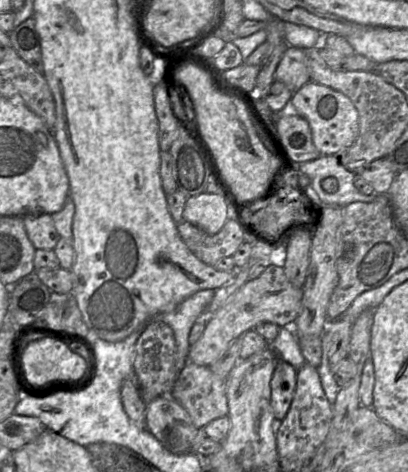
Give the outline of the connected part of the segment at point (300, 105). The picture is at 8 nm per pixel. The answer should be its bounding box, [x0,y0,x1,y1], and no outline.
[288,81,359,156]

